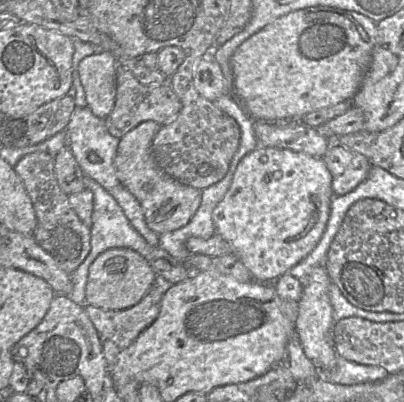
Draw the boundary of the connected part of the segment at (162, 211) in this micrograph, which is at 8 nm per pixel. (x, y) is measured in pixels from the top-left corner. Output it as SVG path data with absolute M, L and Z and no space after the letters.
M154 121L140 123L120 138L114 158L116 177L138 200L148 228L158 235L177 230L188 224L202 200L201 190L175 180L155 162L152 155L152 140L160 128L161 125Z

